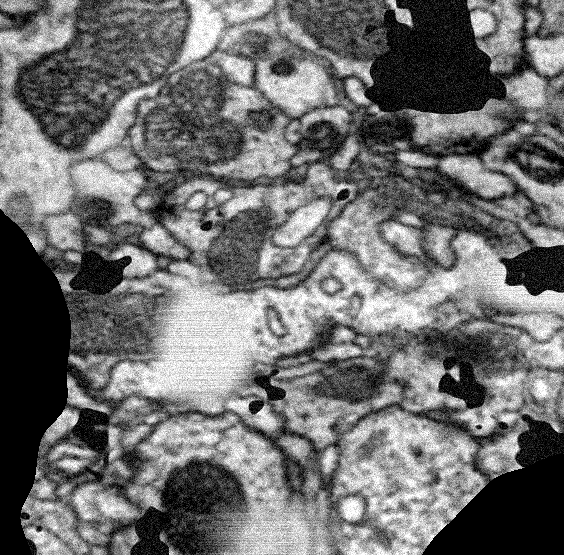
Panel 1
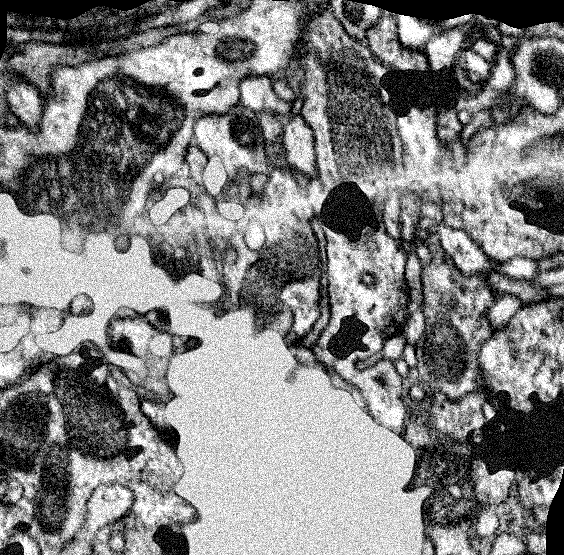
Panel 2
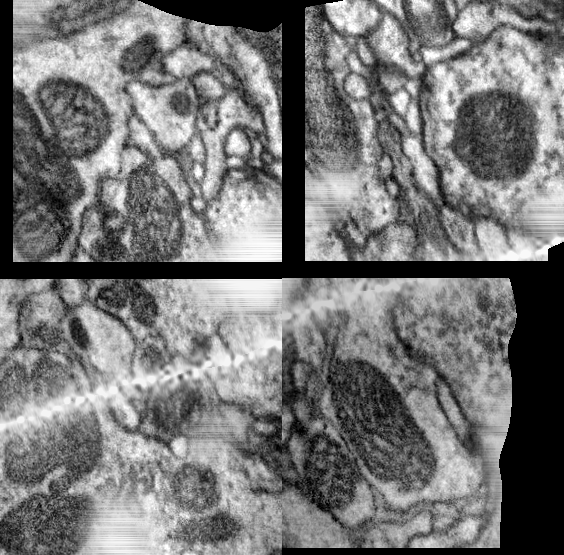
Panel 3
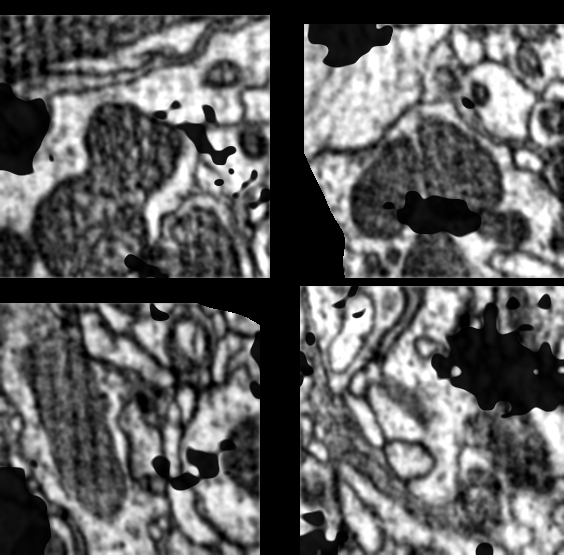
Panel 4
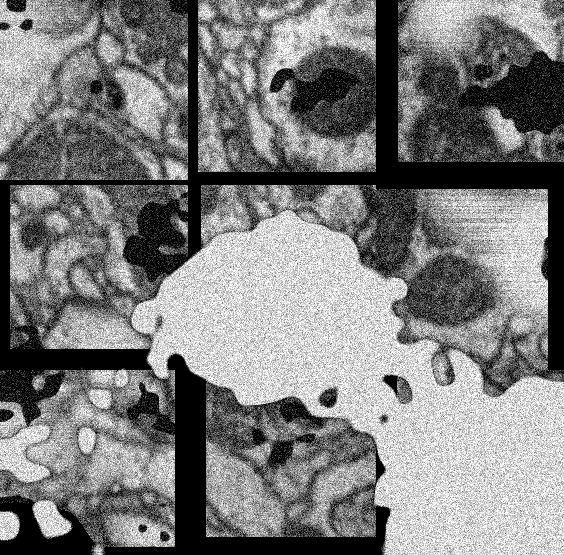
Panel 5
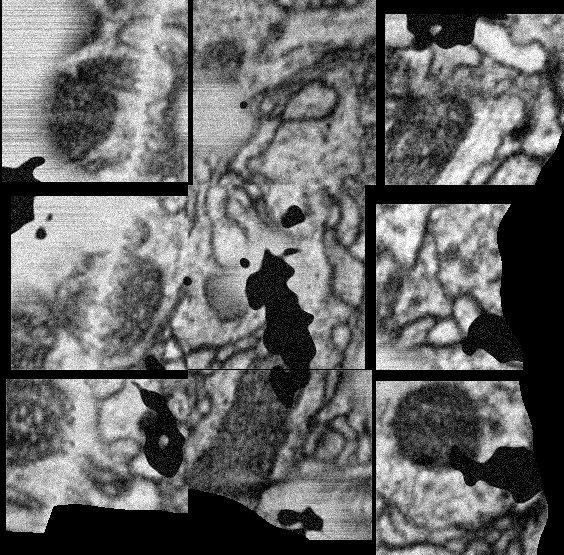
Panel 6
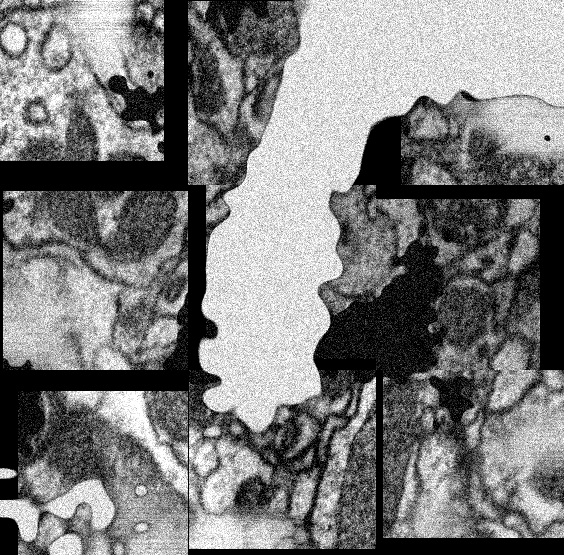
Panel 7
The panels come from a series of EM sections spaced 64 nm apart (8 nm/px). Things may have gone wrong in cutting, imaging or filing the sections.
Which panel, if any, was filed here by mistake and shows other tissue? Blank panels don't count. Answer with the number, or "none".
none

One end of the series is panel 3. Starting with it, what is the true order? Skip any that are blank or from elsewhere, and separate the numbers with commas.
3, 5, 6, 4, 1, 2, 7

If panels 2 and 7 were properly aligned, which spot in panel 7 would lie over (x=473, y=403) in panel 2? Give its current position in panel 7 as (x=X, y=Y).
(x=495, y=272)

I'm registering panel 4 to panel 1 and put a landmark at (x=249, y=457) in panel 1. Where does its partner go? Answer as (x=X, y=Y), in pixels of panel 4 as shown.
(x=240, y=513)

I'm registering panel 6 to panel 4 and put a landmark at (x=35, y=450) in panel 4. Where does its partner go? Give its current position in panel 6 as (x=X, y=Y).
(x=220, y=385)

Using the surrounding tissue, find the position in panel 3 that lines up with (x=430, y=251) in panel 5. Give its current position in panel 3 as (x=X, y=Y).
(x=17, y=487)

